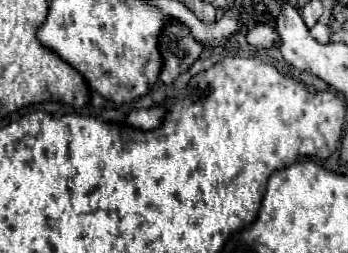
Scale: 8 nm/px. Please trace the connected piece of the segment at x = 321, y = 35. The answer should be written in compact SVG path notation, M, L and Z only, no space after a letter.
M315 24L312 28L310 28L310 34L317 42L321 42L321 44L327 44L329 42L329 28L325 26L325 24Z

